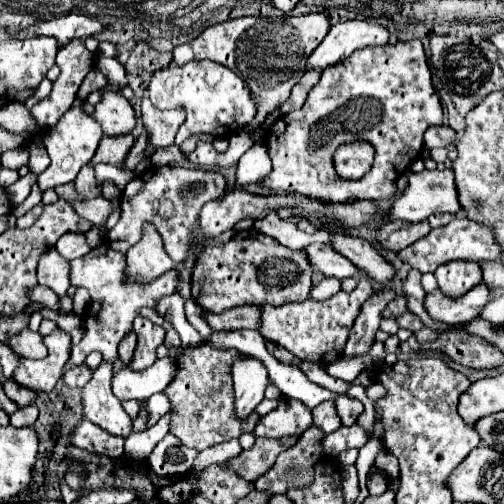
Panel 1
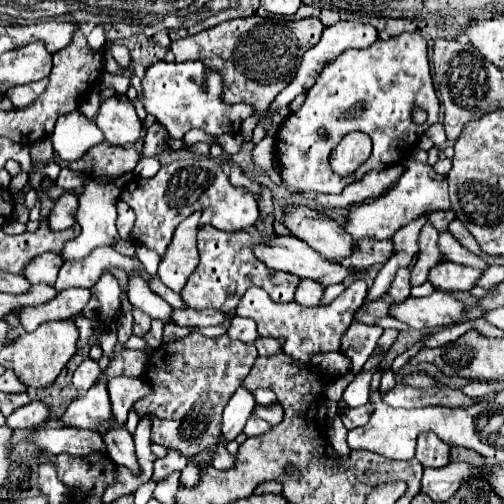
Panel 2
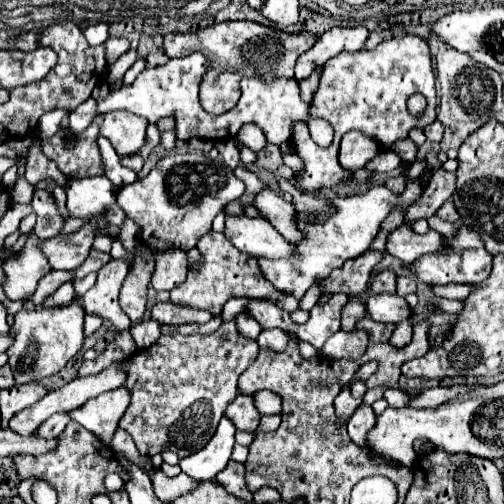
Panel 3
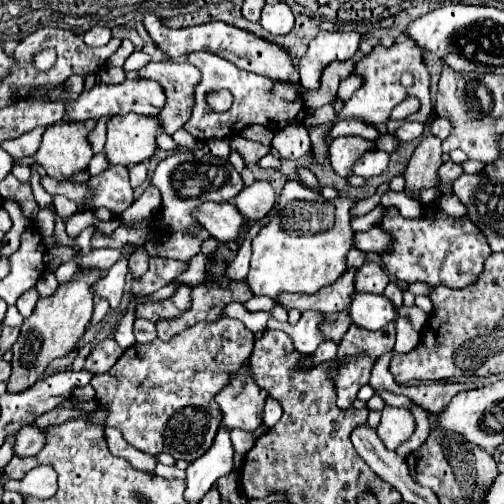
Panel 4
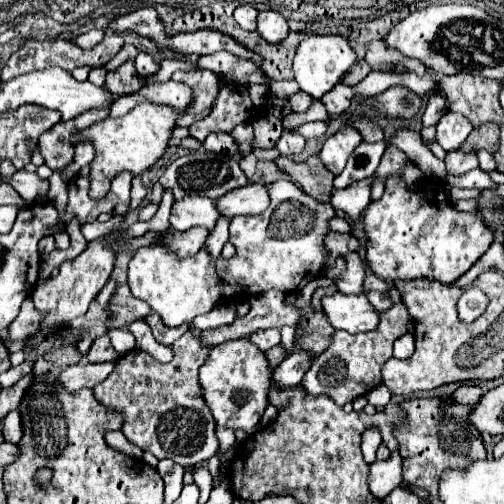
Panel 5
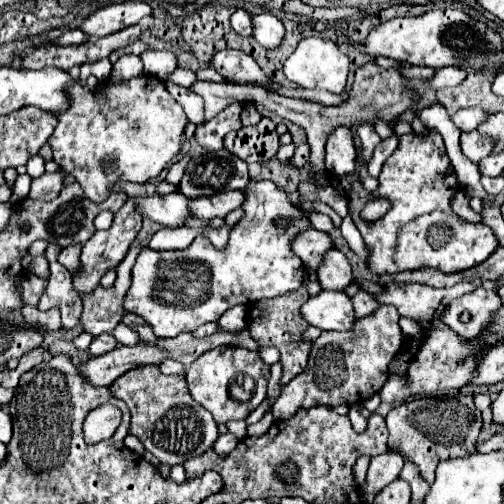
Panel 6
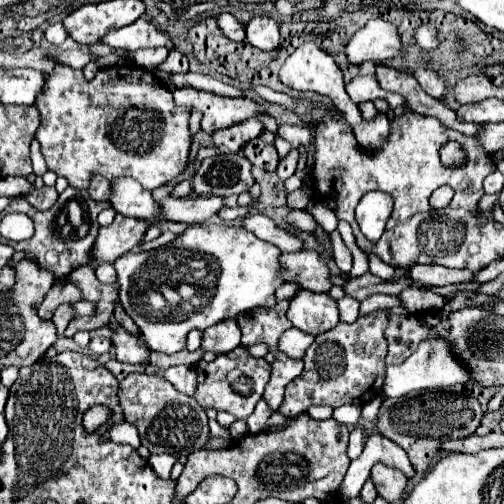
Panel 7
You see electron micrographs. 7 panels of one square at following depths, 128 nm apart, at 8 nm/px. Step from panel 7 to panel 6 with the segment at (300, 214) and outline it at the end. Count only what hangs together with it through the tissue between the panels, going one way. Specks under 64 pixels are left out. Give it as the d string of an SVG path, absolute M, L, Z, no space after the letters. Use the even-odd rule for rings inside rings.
M310 212L310 224L312 228L316 230L322 230L322 232L330 232L334 226L332 226L332 220L326 216L326 214L318 214L318 212Z

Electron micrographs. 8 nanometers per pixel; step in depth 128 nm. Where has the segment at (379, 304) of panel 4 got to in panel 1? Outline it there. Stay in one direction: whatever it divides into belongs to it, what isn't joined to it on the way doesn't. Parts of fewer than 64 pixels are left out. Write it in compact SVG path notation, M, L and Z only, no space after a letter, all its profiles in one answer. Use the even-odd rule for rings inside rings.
M482 282L458 298L444 296L440 290L434 290L426 296L424 308L432 320L442 320L444 324L462 324L474 320L488 304L488 298L488 286Z

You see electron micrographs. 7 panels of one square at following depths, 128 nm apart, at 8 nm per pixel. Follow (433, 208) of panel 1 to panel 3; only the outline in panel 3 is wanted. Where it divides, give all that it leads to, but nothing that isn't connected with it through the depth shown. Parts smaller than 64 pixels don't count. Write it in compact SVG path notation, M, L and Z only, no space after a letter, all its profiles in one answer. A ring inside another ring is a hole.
M280 178L280 188L284 194L290 194L292 204L296 208L296 226L302 232L300 242L292 242L296 256L290 258L258 258L260 272L262 276L278 290L284 294L290 294L294 298L302 298L314 282L322 282L334 268L340 268L346 260L360 256L368 250L372 244L374 236L380 230L380 224L384 218L390 214L390 208L408 208L416 198L420 198L422 188L418 180L408 180L408 186L402 194L392 194L386 186L370 186L368 190L346 196L346 198L334 198L330 202L322 202L316 196L310 196L296 188L294 180L284 180ZM320 214L326 216L326 220L312 220L318 218Z

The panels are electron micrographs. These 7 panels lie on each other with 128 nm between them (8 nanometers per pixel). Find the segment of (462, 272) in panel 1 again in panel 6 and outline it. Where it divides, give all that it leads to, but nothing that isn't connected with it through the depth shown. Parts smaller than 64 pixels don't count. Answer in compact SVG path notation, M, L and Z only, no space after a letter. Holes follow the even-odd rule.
M428 130L426 134L412 132L400 136L398 148L384 162L378 182L380 184L376 194L388 198L392 202L392 210L374 224L364 224L364 220L358 216L364 202L370 200L370 194L358 180L352 184L352 192L346 196L348 214L352 216L370 250L368 268L374 274L382 276L418 268L462 272L466 268L482 264L498 248L498 238L490 226L466 222L452 212L450 200L458 192L458 178L446 154L444 140L436 130ZM408 220L412 222L414 230L408 230ZM438 240L444 242L438 244Z

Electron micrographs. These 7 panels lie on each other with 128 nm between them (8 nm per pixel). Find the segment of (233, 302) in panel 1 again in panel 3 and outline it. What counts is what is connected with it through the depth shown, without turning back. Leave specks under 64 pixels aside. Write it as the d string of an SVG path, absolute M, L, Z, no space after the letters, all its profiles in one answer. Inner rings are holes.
M210 232L206 236L200 238L198 242L198 250L202 252L202 268L196 272L188 272L188 278L176 286L174 290L170 290L170 300L176 304L186 304L192 308L200 308L200 310L208 310L214 316L218 316L222 312L222 306L226 304L226 300L240 298L240 296L252 296L252 298L262 298L262 296L270 296L272 300L280 300L284 298L284 294L276 292L272 288L272 284L268 284L268 280L264 280L258 262L254 256L248 256L244 252L240 252L224 234L220 232Z

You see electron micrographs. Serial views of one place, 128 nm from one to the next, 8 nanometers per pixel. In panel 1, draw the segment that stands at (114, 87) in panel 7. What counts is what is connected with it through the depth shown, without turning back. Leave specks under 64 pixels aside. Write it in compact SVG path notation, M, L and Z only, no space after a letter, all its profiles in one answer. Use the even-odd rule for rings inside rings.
M104 92L102 102L96 104L94 118L100 122L106 136L130 134L136 126L136 116L132 104L122 96L122 92Z

